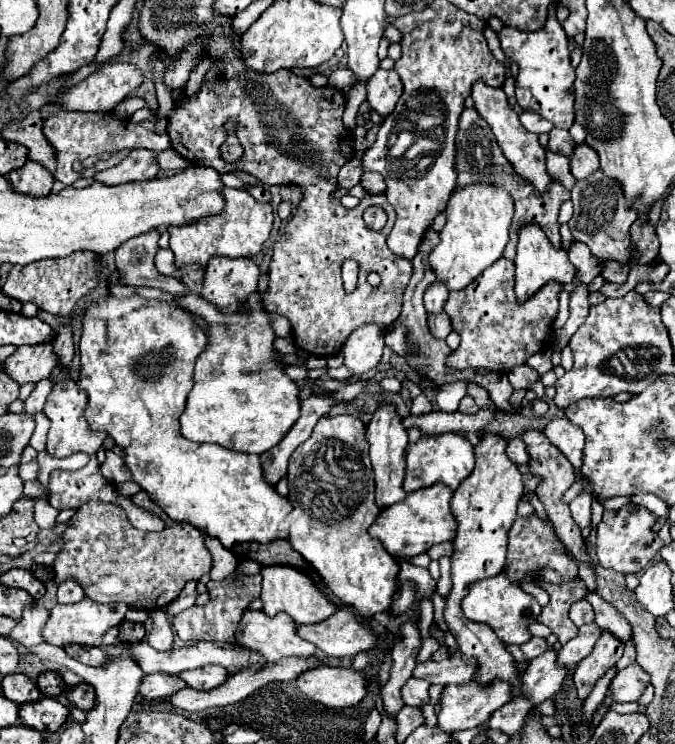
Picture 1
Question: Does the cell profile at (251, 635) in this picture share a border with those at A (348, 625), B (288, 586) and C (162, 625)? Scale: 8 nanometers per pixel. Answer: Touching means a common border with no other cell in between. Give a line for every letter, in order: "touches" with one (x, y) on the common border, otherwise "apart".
A: touches (306, 639)
B: touches (279, 612)
C: apart

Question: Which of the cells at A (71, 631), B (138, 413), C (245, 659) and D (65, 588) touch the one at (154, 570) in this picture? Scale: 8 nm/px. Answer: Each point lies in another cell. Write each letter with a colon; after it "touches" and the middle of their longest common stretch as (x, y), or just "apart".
A: touches (106, 603)
B: touches (184, 521)
C: apart
D: touches (75, 583)

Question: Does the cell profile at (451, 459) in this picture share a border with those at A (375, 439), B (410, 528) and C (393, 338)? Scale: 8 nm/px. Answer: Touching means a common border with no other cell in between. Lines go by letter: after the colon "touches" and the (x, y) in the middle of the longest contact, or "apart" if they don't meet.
A: touches (405, 470)
B: touches (430, 486)
C: apart

